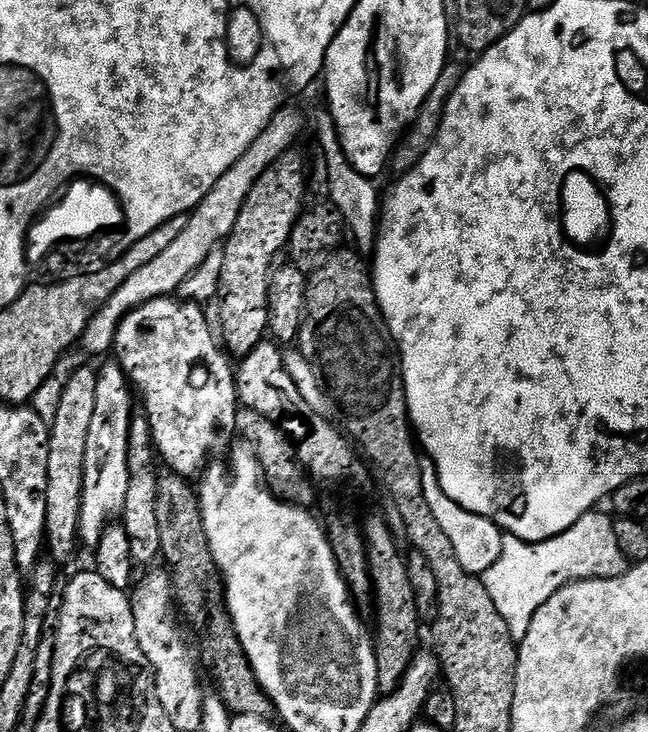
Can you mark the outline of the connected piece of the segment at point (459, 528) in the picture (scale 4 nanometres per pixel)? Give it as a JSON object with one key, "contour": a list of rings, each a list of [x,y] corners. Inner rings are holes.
{"contour":[[[421,459],[420,469],[422,470],[422,490],[426,494],[426,502],[430,502],[430,508],[434,510],[438,524],[442,526],[446,538],[450,538],[450,546],[454,546],[454,554],[458,558],[458,562],[471,576],[483,577],[484,572],[490,570],[498,562],[500,555],[504,553],[505,533],[492,520],[468,512],[462,506],[458,506],[458,502],[451,500],[442,490],[436,466],[431,460]]]}

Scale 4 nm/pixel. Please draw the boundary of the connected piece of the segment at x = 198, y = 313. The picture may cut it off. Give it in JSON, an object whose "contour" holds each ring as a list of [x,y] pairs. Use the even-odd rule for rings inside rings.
{"contour":[[[170,296],[146,302],[121,320],[116,329],[114,356],[135,395],[144,399],[142,407],[148,412],[159,459],[164,459],[167,467],[182,477],[199,477],[209,463],[212,447],[220,440],[220,428],[228,428],[235,422],[238,409],[237,373],[233,361],[213,336],[205,309],[195,302]]]}

